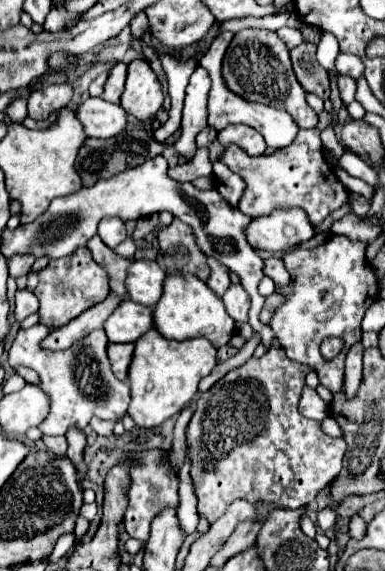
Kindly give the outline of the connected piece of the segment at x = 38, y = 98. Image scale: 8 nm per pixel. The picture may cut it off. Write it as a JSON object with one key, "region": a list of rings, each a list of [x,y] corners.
{"region":[[[55,83],[43,89],[33,89],[29,95],[29,117],[47,119],[51,111],[65,107],[71,101],[71,83]]]}

